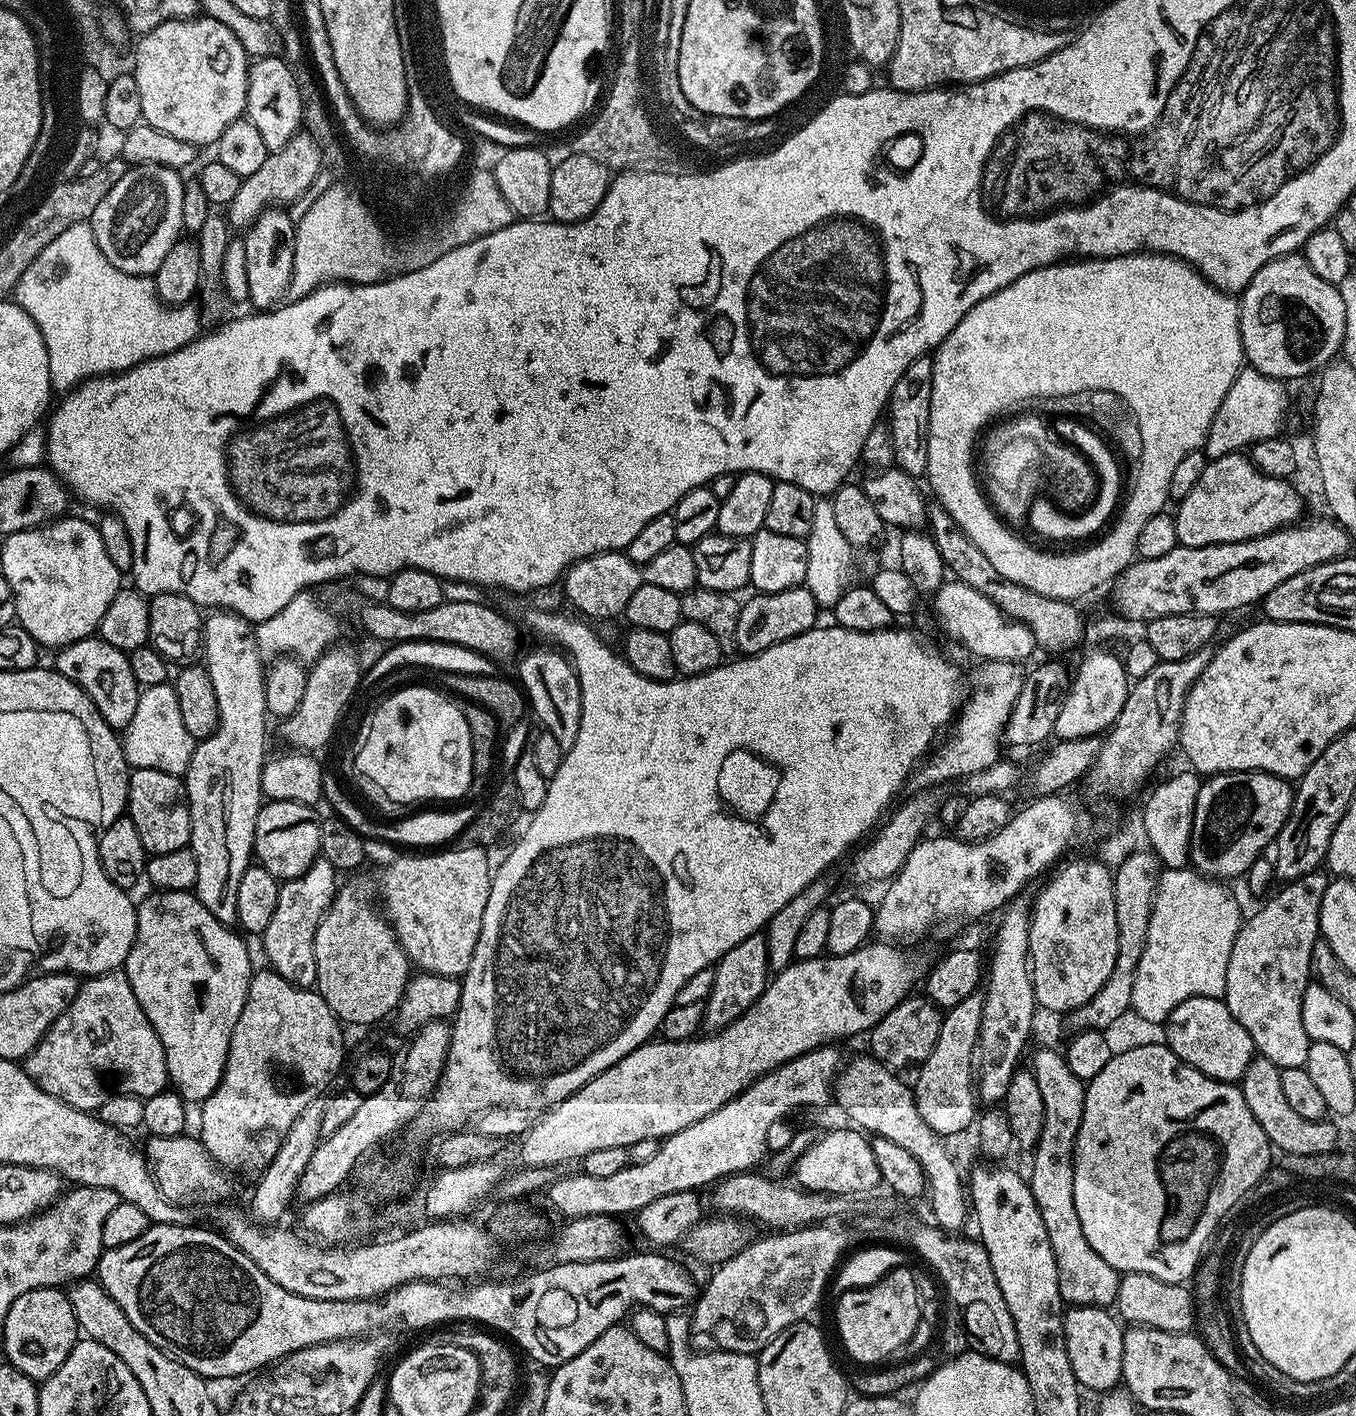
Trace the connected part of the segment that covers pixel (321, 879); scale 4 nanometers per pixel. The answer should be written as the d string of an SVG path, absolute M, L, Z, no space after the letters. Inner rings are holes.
M318 858L312 863L312 868L306 870L293 880L283 881L278 894L278 906L274 906L274 918L270 918L270 926L262 934L264 940L264 956L272 971L276 972L286 982L298 985L299 988L312 988L316 982L316 967L314 966L314 934L326 914L326 910L336 897L338 887L338 873L323 858Z

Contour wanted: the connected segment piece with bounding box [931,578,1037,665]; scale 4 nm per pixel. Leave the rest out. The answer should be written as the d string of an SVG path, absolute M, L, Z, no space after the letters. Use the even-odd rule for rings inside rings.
M952 578L941 584L931 600L941 630L954 643L980 656L981 661L997 660L1023 665L1024 660L1030 659L1032 652L1037 651L1036 639L1034 634L1030 634L1030 626L1010 619L986 594L974 590L974 586L966 586L962 581Z

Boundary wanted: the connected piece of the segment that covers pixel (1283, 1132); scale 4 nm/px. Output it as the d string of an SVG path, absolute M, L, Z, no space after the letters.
M1259 1054L1253 1056L1250 1066L1246 1068L1246 1074L1238 1082L1238 1087L1246 1098L1246 1106L1250 1106L1250 1114L1262 1126L1266 1138L1272 1144L1273 1149L1284 1154L1326 1154L1337 1151L1336 1128L1329 1122L1317 1122L1302 1118L1302 1114L1290 1107L1286 1102L1286 1094L1282 1094L1282 1078L1280 1070L1274 1062L1270 1062Z

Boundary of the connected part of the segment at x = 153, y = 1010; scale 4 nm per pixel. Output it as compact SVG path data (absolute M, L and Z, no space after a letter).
M191 891L151 893L136 909L136 937L124 959L122 971L138 998L150 1026L164 1047L166 1070L171 1087L185 1102L202 1102L214 1094L224 1073L230 1050L230 1034L248 997L254 971L248 944L235 927L218 922Z

